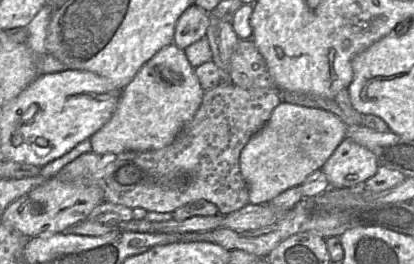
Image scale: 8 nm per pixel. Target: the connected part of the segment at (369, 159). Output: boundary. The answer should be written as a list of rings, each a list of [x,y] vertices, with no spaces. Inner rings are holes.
[[[350,137],[337,146],[321,170],[332,188],[361,187],[377,172],[375,154]]]

